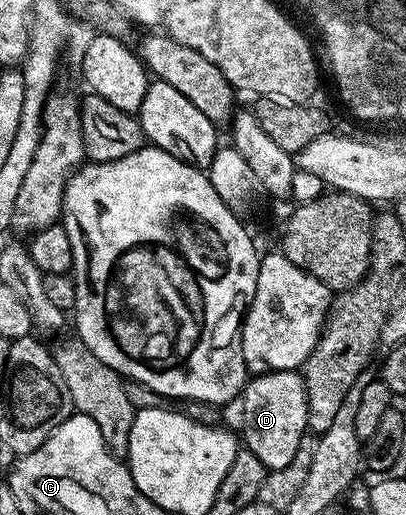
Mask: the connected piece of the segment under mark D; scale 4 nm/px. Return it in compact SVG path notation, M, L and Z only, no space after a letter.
M272 371L251 376L240 394L242 401L241 444L267 471L288 467L296 456L298 448L307 440L308 399L306 398L306 378L301 372Z

